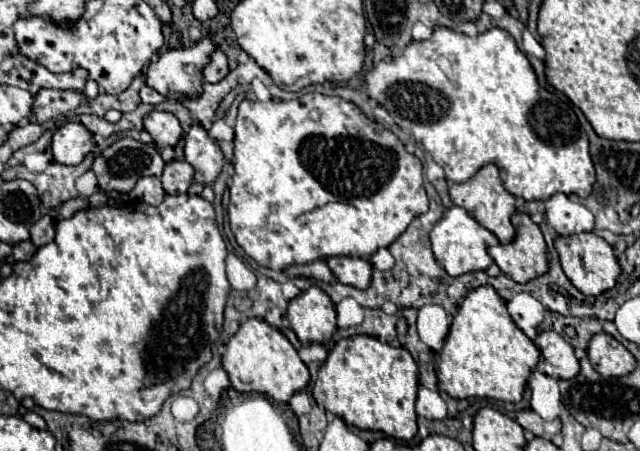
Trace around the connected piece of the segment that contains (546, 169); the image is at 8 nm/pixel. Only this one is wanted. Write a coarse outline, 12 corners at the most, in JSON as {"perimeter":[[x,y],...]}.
{"perimeter":[[502,28],[366,74],[450,182],[590,196],[588,136]]}

